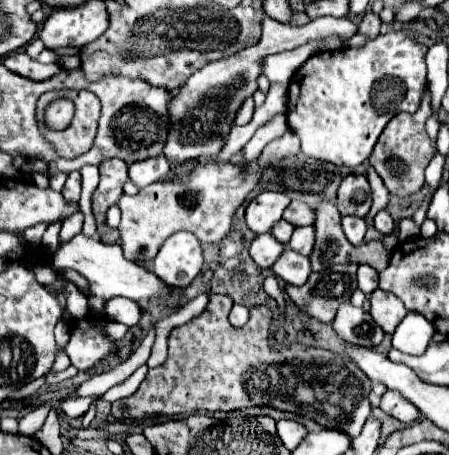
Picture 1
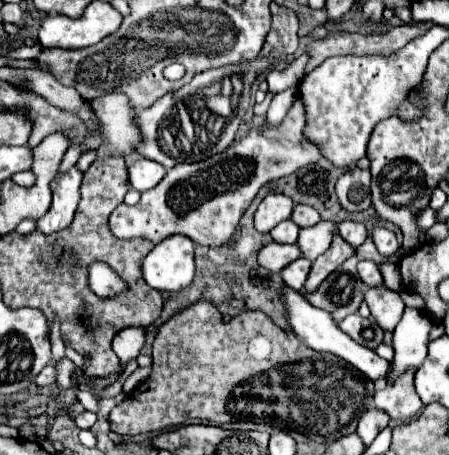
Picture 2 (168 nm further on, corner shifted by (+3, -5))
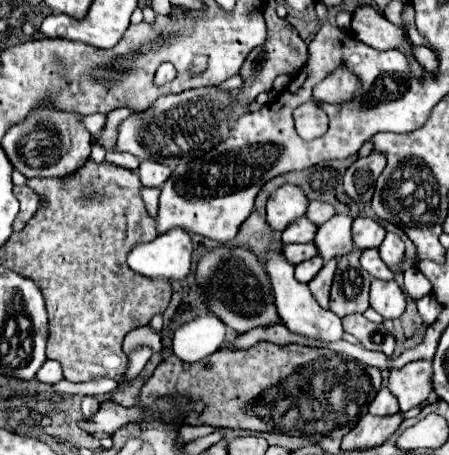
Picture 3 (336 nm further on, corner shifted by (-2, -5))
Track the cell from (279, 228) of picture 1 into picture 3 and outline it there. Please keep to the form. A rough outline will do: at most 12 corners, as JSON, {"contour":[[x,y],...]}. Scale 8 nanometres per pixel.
{"contour":[[303,216],[283,230],[283,244],[309,242],[317,226]]}

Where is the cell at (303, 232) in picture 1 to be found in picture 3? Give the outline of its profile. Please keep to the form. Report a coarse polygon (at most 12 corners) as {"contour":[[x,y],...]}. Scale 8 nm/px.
{"contour":[[337,214],[319,226],[315,244],[325,262],[355,248],[351,216]]}

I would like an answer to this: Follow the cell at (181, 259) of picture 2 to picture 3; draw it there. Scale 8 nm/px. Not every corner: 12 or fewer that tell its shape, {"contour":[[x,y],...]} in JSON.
{"contour":[[171,228],[127,254],[131,270],[183,280],[193,244]]}

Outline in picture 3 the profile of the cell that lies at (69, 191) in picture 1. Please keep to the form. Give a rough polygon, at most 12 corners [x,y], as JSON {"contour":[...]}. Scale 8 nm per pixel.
{"contour":[[47,104],[1,140],[23,176],[75,172],[91,152],[77,112]]}

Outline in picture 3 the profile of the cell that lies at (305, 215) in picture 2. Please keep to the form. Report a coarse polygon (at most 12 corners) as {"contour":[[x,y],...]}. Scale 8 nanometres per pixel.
{"contour":[[309,202],[307,218],[321,226],[337,212],[327,202]]}

